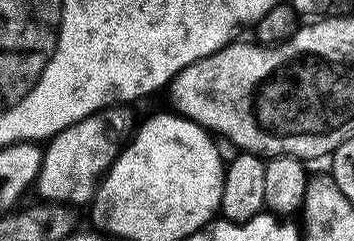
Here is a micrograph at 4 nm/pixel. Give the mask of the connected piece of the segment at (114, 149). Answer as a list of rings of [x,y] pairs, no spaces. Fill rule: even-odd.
[[[125,103],[106,105],[48,138],[41,155],[41,171],[35,182],[35,189],[45,196],[46,202],[70,203],[75,207],[88,206],[92,202],[101,178],[109,172],[135,132],[135,120],[129,109],[132,108]]]

